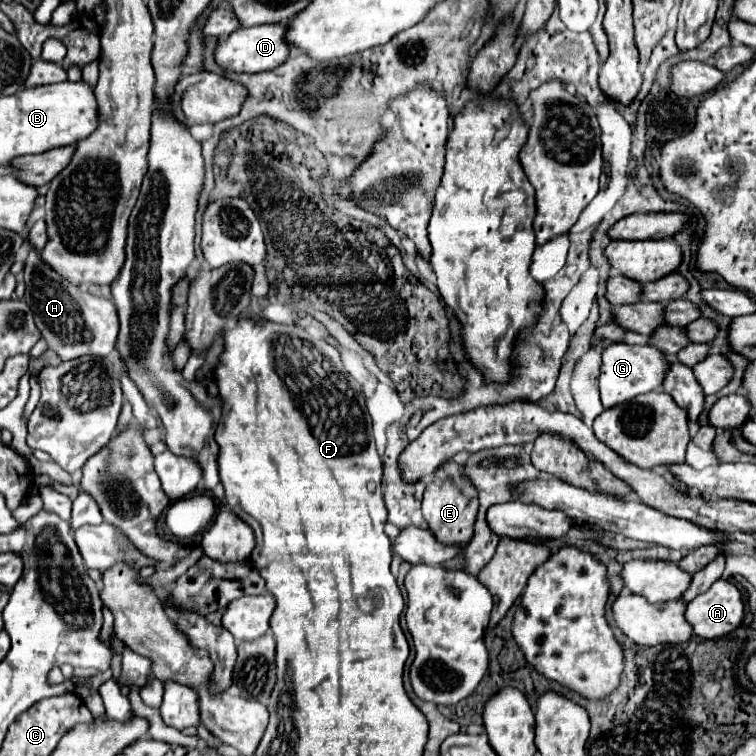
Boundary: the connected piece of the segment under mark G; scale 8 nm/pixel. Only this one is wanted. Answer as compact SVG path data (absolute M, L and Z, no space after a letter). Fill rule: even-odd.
M626 343L608 345L602 351L602 365L600 365L600 399L604 409L626 403L642 393L660 391L666 373L668 373L668 361L652 345L626 345Z

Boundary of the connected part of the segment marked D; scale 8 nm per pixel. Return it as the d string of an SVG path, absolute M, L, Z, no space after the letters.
M270 23L262 27L242 27L234 31L226 41L220 41L216 49L216 61L224 69L236 71L236 73L258 73L258 71L276 69L288 59L288 53L290 53L290 45L286 45L286 29L288 29L288 23L286 25Z

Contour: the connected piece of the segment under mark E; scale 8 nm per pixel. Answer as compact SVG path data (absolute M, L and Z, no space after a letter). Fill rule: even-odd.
M456 461L442 463L434 471L434 477L436 479L430 481L424 491L424 501L422 501L424 519L428 521L432 533L436 535L436 539L440 543L456 545L464 551L464 547L468 545L468 541L472 539L472 533L474 533L474 521L478 515L478 489L470 481L470 477L466 477L464 465L460 465Z

